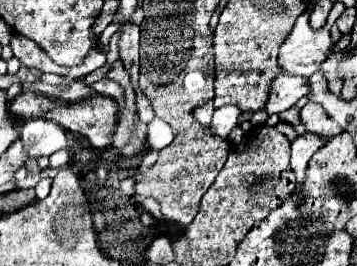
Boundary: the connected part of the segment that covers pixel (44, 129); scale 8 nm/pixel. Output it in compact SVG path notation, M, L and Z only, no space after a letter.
M27 120L21 130L23 152L27 158L51 156L53 152L69 146L65 130L49 120Z

